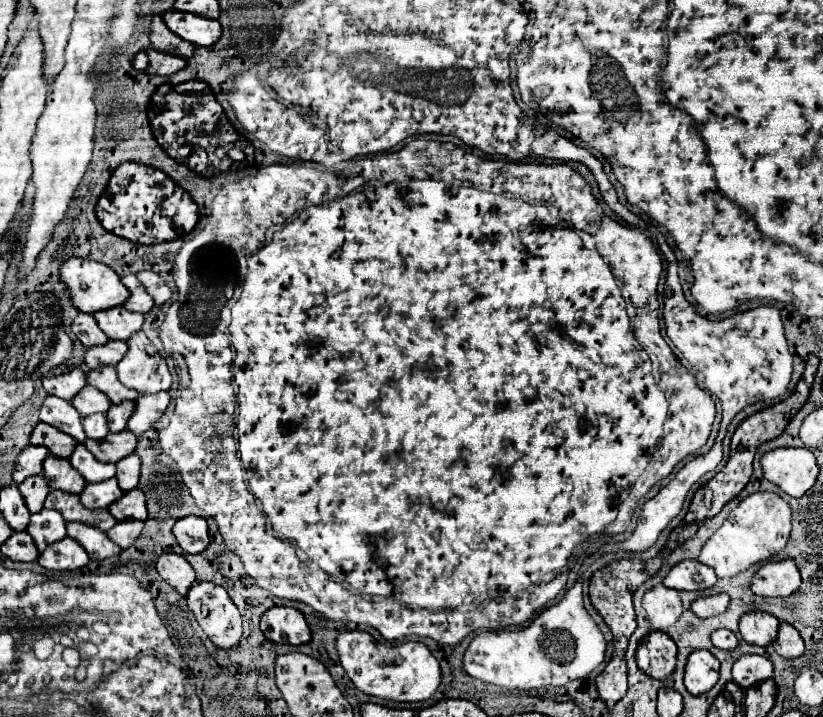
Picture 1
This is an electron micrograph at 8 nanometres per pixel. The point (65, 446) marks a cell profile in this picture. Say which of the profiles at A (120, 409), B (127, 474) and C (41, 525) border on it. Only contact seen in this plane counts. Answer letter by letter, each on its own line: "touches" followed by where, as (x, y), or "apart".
A: apart
B: apart
C: apart

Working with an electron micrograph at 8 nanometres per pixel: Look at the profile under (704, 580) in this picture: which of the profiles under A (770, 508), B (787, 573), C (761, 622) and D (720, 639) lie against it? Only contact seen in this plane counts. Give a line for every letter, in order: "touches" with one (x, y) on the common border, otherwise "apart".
A: touches (708, 566)
B: apart
C: apart
D: apart

